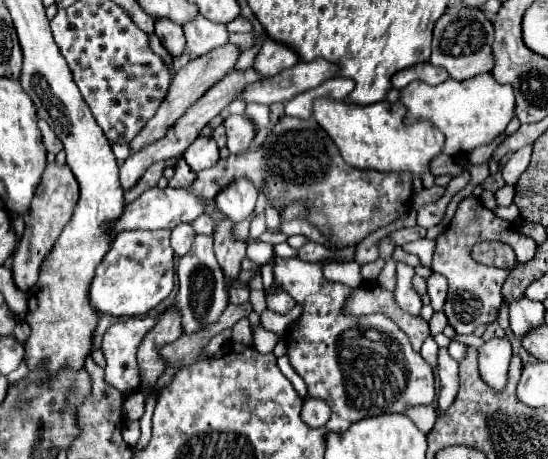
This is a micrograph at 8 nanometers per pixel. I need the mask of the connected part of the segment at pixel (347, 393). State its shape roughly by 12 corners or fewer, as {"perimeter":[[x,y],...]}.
{"perimeter":[[274,258],[304,306],[286,334],[326,432],[434,400],[384,314],[346,316],[322,262]]}

